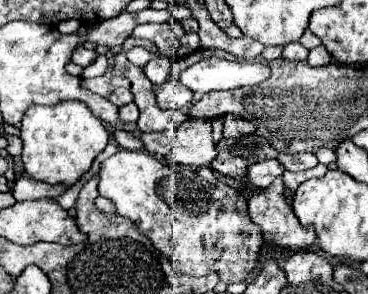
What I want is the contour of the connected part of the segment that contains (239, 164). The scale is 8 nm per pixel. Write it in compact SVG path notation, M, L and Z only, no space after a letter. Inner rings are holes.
M256 132L240 138L222 138L216 144L216 148L218 148L218 160L214 160L212 168L218 174L236 178L240 182L244 182L248 164L274 158L274 154L278 154L278 150L272 148L270 142Z

